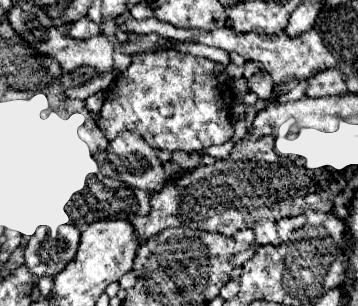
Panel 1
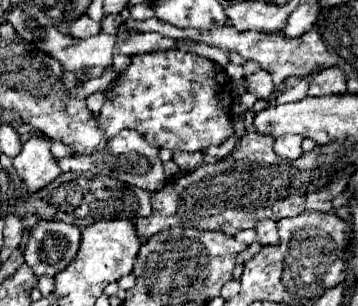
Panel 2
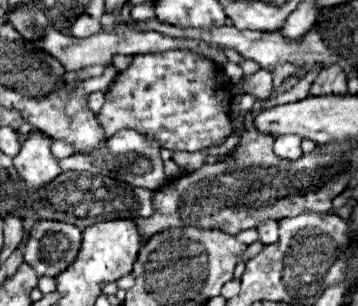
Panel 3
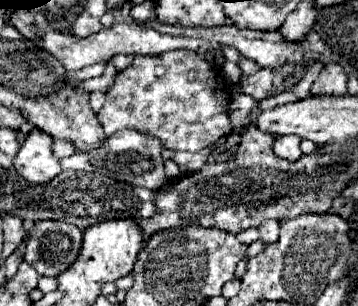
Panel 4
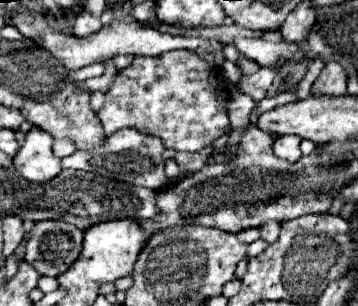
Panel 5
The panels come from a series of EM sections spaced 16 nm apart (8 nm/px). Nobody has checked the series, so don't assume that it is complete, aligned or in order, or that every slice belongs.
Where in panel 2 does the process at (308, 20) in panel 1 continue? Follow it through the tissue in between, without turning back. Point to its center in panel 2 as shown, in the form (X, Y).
(302, 20)

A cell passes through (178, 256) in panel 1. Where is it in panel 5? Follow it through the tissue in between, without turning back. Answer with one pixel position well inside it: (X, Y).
(180, 268)

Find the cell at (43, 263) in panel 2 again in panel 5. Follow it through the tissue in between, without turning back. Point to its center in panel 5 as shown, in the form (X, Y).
(54, 247)

